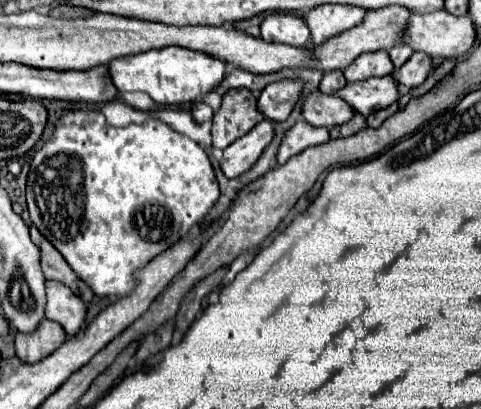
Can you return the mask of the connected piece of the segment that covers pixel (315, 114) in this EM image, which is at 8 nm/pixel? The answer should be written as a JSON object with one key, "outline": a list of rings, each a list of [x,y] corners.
{"outline":[[[312,92],[302,104],[302,116],[314,126],[340,126],[354,118],[354,110],[340,96],[326,96],[322,92]]]}

